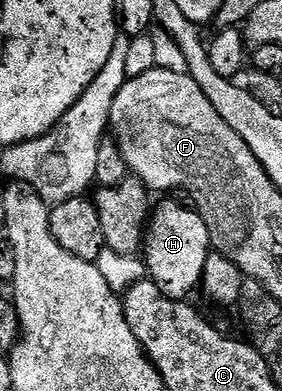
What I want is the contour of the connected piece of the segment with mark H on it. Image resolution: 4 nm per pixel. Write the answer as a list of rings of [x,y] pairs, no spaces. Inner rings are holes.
[[[164,201],[157,209],[155,206],[146,226],[142,246],[142,258],[148,268],[147,276],[156,284],[160,294],[175,301],[188,301],[191,293],[201,288],[206,259],[212,249],[206,223],[195,208],[185,205]]]

